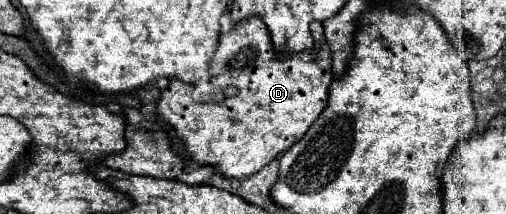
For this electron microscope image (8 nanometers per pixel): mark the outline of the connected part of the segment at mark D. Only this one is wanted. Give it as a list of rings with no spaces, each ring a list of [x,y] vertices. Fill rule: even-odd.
[[[258,17],[242,19],[228,33],[220,33],[218,49],[208,65],[208,75],[214,75],[214,77],[230,75],[228,79],[232,79],[232,85],[238,87],[238,95],[234,97],[224,97],[222,93],[218,93],[214,99],[198,103],[192,99],[194,85],[184,83],[180,79],[170,79],[168,87],[162,91],[158,111],[160,111],[160,117],[168,121],[176,129],[176,133],[184,139],[184,147],[196,163],[214,165],[226,177],[244,179],[258,173],[264,165],[276,159],[282,151],[286,151],[308,131],[312,121],[316,121],[318,115],[324,111],[328,101],[328,89],[334,79],[332,55],[324,39],[322,23],[320,21],[312,23],[310,33],[314,37],[314,47],[300,53],[286,53],[286,51],[274,49],[270,33],[262,23],[262,19]]]

